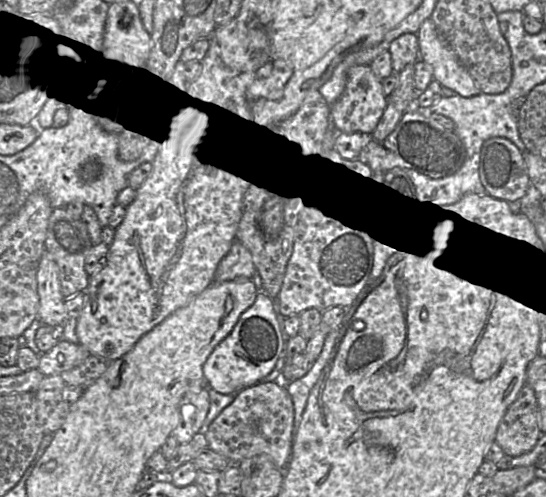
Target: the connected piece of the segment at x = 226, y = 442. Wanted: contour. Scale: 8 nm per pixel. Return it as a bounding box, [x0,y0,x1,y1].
[205,382,294,469]

